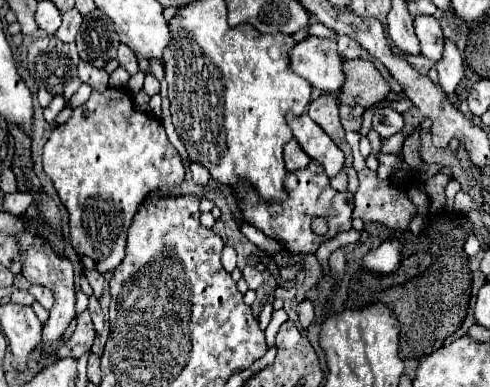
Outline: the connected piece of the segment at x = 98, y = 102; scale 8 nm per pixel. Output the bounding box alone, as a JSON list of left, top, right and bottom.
[43,88,185,274]

